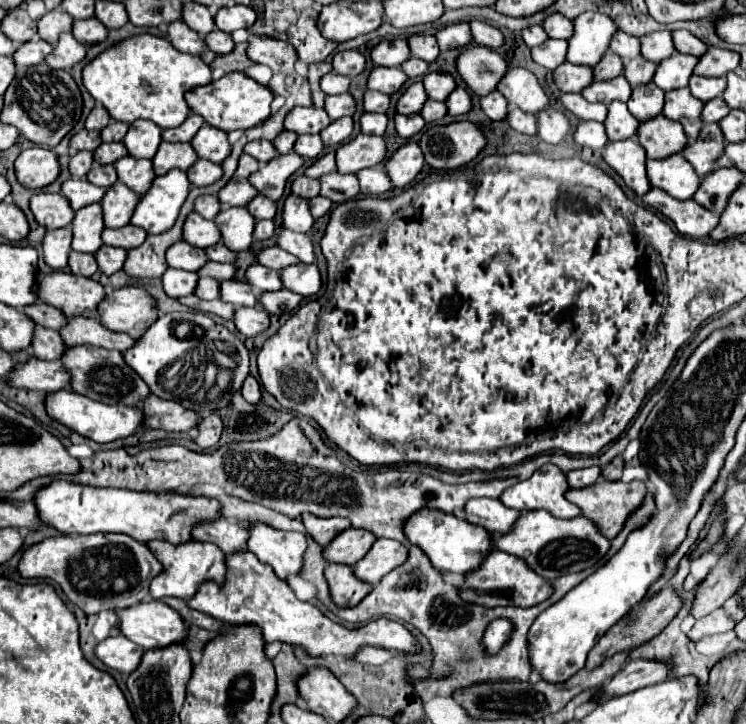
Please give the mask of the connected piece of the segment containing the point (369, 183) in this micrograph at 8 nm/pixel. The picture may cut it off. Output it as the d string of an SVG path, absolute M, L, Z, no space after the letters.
M382 164L380 166L374 166L374 168L364 168L364 170L358 170L356 172L356 178L360 180L360 192L362 194L372 194L372 196L378 196L378 194L384 194L386 190L392 188L392 182L388 178L388 174L384 172Z

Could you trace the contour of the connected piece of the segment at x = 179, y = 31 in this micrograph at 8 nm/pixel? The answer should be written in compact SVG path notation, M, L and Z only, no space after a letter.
M182 20L168 24L168 40L180 52L188 52L188 54L200 54L206 48L204 40L194 30L190 30Z

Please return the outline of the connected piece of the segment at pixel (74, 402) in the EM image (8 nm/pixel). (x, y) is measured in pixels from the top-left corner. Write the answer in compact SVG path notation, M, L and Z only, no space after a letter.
M58 390L54 394L46 394L44 398L44 406L46 412L52 420L64 424L66 428L78 432L80 436L94 440L94 442L112 442L116 438L124 438L134 434L136 430L144 428L142 426L142 412L138 408L130 408L130 406L110 406L110 404L102 404L96 400L90 400L82 394L74 394L70 390Z

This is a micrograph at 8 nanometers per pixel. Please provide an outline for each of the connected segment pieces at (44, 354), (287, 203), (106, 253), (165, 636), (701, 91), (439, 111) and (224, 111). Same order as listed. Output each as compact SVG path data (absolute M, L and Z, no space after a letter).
M36 326L30 348L32 348L34 356L38 356L42 360L58 360L66 346L62 344L62 338L58 332L54 332L50 328Z
M290 194L284 200L282 224L284 224L284 228L288 228L292 232L308 232L314 224L314 218L308 210L308 202L304 198L298 198L296 194Z
M104 244L94 256L96 256L100 272L104 272L104 274L110 276L110 274L114 274L114 272L118 272L122 268L122 264L126 260L126 250Z
M160 600L116 608L114 612L118 616L120 634L144 648L184 644L186 640L188 626L174 608Z
M692 74L690 80L688 80L688 88L696 98L706 102L706 100L722 94L722 90L726 88L726 78L724 76L720 76L720 78L702 78L702 76Z
M426 100L426 104L424 104L422 110L420 110L420 116L422 116L426 122L436 122L436 120L440 120L444 114L446 114L444 102L436 102L436 100Z
M230 72L230 74L224 74L220 80L188 90L184 98L188 108L200 114L206 120L206 124L224 132L232 132L238 128L246 130L264 122L270 116L270 104L274 100L274 94L268 90L268 86L254 82L244 72Z

